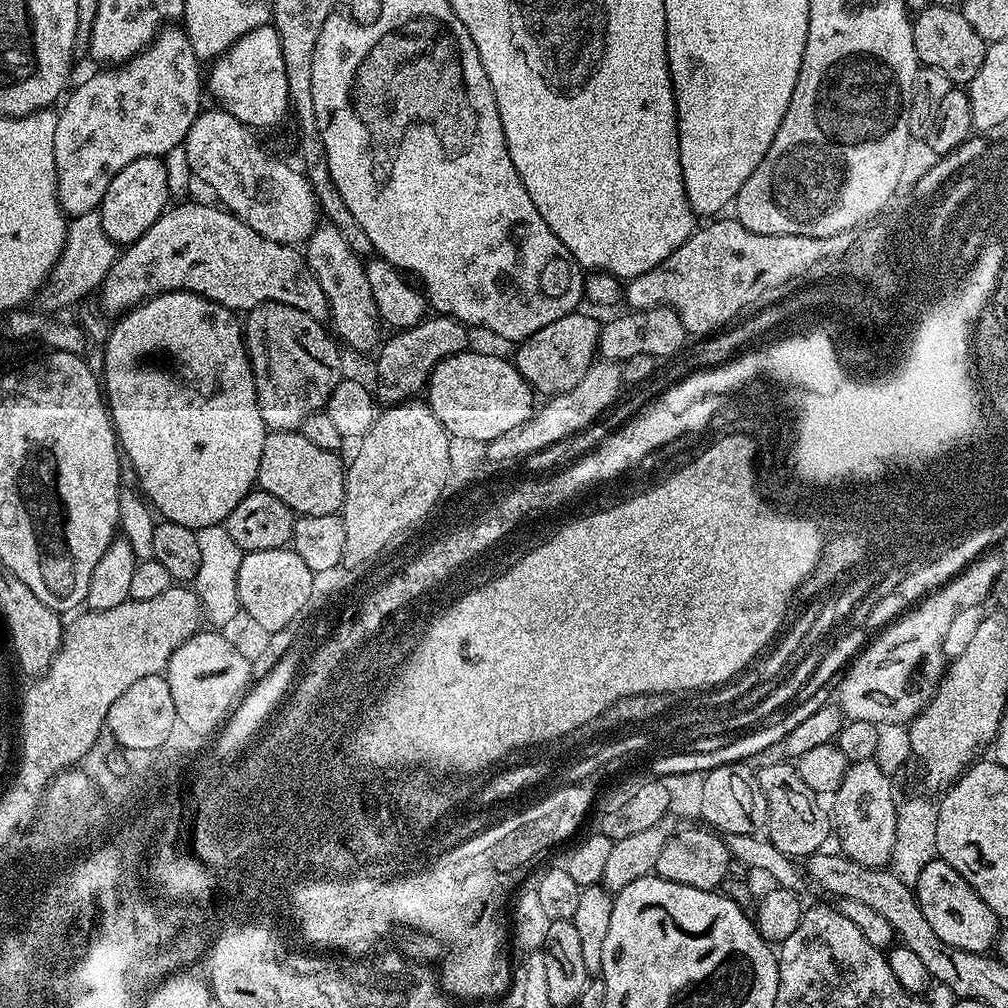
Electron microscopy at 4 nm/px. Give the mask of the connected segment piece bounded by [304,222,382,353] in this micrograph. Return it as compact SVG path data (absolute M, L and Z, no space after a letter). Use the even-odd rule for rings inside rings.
M329 222L317 225L305 243L304 253L311 272L318 278L318 284L326 294L330 324L334 332L336 327L335 335L345 345L348 343L354 351L371 353L381 343L382 321L377 314L377 306L371 293L370 282L367 281L363 259L354 253L342 234Z

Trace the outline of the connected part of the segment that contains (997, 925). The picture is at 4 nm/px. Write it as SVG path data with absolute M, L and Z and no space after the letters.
M939 858L930 861L914 885L914 891L922 914L926 914L926 922L930 922L934 934L938 934L942 942L950 942L950 946L958 946L958 950L983 953L995 945L1002 927L1000 917L986 906L986 902L982 902L982 898L978 898L954 866Z

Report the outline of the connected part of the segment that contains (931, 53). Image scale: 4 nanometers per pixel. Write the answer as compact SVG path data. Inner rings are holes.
M929 3L927 8L921 8L912 20L914 34L914 50L917 61L923 67L942 70L953 85L966 86L982 70L982 62L986 58L988 44L970 27L970 22L962 18L959 7L947 8L944 4Z

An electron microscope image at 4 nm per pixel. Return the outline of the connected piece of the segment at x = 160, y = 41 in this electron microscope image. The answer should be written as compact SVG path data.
M164 26L160 28L157 35L153 36L147 48L142 49L136 56L129 57L123 66L105 67L103 70L100 70L104 72L94 73L89 80L82 81L76 89L73 87L67 93L66 99L63 101L63 104L65 103L64 109L59 109L58 112L58 126L54 129L56 193L58 194L60 209L64 211L65 217L71 218L81 216L87 212L97 211L102 202L102 198L106 194L106 190L110 186L110 182L114 178L114 174L118 174L118 170L122 170L130 162L134 162L138 158L146 158L147 156L159 156L163 158L167 156L170 150L174 150L183 145L186 134L194 122L194 118L202 110L202 103L200 104L200 88L202 92L202 74L200 78L200 68L202 68L202 61L194 54L194 46L190 46L190 38L185 34L183 27Z

